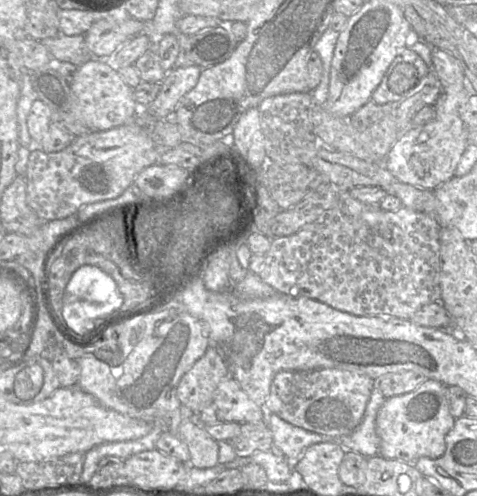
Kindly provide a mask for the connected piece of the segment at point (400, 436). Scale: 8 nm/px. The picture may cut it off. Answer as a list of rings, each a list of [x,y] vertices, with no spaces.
[[[427,379],[415,390],[387,398],[376,416],[379,455],[414,464],[421,457],[437,459],[446,450],[445,436],[453,428],[455,418],[450,413],[448,386]]]

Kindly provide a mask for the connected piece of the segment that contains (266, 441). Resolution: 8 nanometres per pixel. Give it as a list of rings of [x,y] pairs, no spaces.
[[[266,422],[242,423],[240,433],[229,442],[237,457],[246,457],[255,451],[269,451],[273,437]]]

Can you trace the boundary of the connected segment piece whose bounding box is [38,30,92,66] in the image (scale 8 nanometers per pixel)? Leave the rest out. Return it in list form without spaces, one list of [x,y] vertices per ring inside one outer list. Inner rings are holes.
[[[59,30],[55,36],[38,41],[46,46],[55,62],[81,66],[92,57],[85,44],[85,35],[67,36]]]

